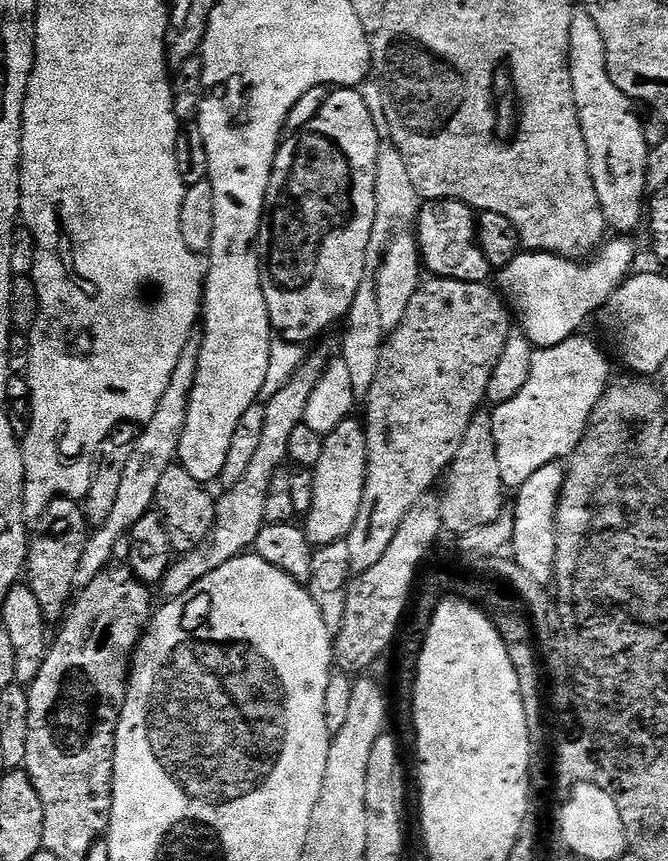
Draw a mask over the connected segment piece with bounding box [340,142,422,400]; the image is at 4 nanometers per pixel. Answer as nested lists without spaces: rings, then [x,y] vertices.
[[[390,142],[383,143],[378,154],[378,163],[375,170],[375,216],[374,229],[371,231],[369,245],[366,252],[366,270],[363,284],[358,286],[354,296],[353,305],[350,306],[348,315],[344,319],[344,338],[342,340],[342,352],[340,358],[346,362],[346,370],[349,371],[351,388],[358,400],[365,399],[377,377],[378,362],[381,361],[381,350],[386,339],[386,333],[382,322],[379,321],[378,296],[375,277],[380,268],[381,258],[388,248],[389,242],[395,235],[409,229],[416,221],[416,216],[422,201],[414,188],[414,182],[407,173],[406,162],[402,154],[393,147]]]

